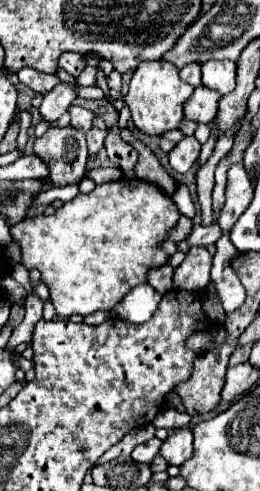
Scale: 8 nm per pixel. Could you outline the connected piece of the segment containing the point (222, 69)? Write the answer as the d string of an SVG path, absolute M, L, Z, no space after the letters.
M206 61L202 65L202 85L222 95L234 91L236 63L232 61Z

